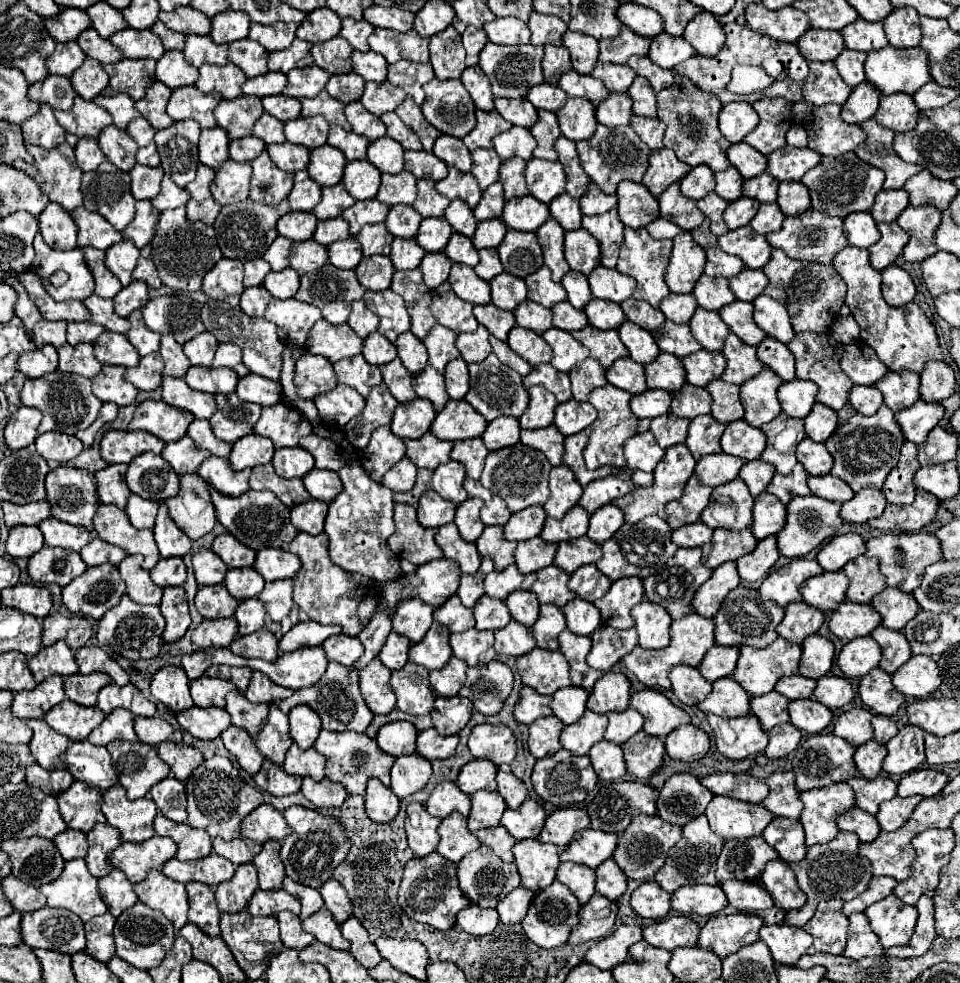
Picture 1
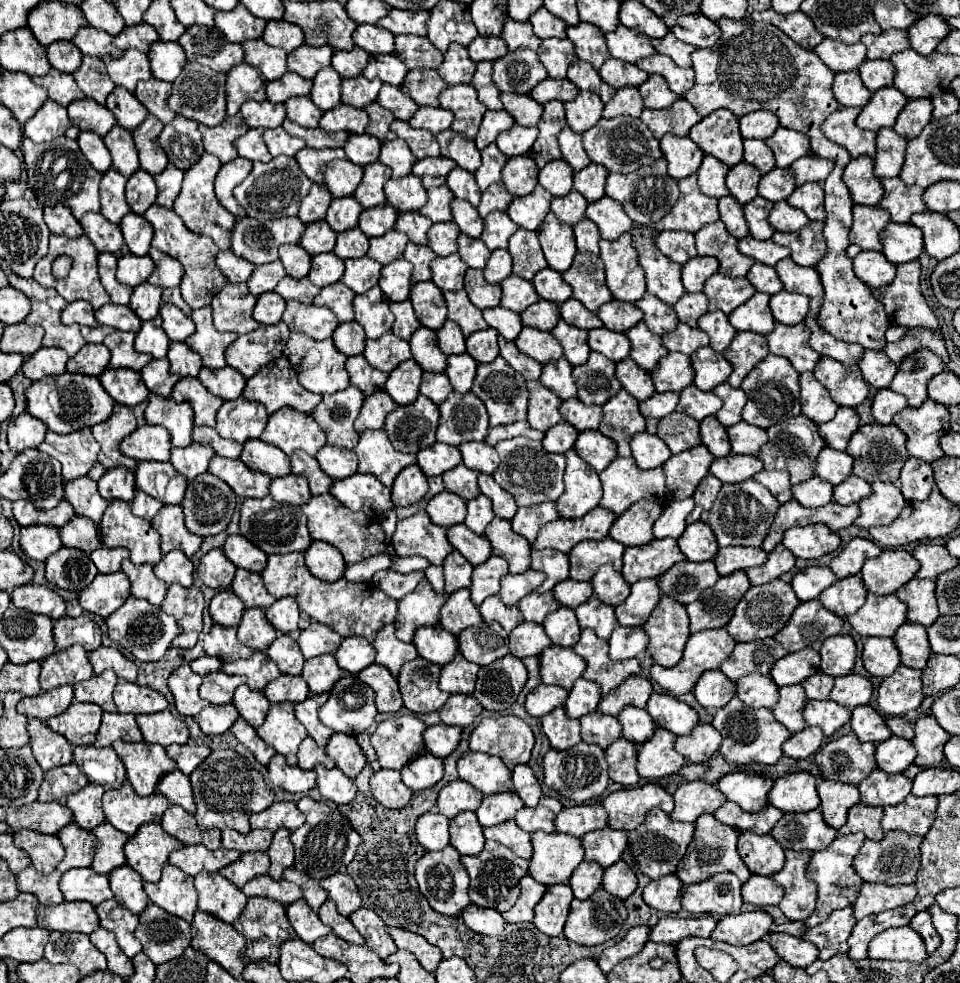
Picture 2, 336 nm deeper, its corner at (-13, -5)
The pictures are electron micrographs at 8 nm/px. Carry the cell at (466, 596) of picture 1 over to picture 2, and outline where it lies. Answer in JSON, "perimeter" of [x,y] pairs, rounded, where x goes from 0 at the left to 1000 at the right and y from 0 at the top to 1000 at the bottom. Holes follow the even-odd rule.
{"perimeter":[[[511,566],[507,572],[495,576],[491,590],[491,610],[499,616],[507,606],[520,602],[520,590],[528,584],[528,572],[520,566]]]}

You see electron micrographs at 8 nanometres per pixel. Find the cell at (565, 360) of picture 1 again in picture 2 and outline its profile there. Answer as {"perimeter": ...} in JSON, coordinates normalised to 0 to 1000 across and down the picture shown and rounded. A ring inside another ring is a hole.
{"perimeter":[[[582,326],[582,330],[574,336],[574,340],[584,348],[589,364],[603,372],[614,364],[614,350],[611,350],[611,338],[605,334],[599,334],[595,330],[589,330],[589,326]]]}

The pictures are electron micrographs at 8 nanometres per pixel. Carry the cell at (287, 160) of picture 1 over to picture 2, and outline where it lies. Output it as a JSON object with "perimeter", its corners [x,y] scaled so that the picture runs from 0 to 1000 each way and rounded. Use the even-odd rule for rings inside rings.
{"perimeter":[[[316,151],[316,153],[311,153],[307,157],[307,163],[309,163],[311,171],[328,187],[336,185],[339,169],[345,163],[351,163],[351,161],[359,161],[359,153],[357,151],[351,151],[351,153],[324,153],[324,151]]]}

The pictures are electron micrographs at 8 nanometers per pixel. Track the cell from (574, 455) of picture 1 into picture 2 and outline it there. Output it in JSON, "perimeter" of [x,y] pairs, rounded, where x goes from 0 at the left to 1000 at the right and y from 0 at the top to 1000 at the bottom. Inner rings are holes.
{"perimeter":[[[624,437],[605,439],[599,450],[599,460],[622,480],[630,478],[643,466],[643,452]]]}

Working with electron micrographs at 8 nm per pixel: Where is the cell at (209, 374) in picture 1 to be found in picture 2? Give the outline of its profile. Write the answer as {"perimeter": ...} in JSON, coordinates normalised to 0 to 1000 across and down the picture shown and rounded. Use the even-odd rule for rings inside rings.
{"perimeter":[[[211,372],[207,378],[207,387],[218,399],[222,399],[224,403],[232,407],[249,405],[255,395],[255,383],[249,380],[247,376],[241,376],[239,372],[228,374],[228,376]]]}

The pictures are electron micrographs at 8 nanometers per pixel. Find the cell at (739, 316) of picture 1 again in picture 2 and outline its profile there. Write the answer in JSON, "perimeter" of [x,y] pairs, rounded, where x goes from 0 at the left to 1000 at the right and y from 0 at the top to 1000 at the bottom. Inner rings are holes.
{"perimeter":[[[786,297],[776,309],[759,319],[759,326],[768,336],[782,336],[797,342],[807,330],[807,323],[801,315],[801,301],[795,297]]]}

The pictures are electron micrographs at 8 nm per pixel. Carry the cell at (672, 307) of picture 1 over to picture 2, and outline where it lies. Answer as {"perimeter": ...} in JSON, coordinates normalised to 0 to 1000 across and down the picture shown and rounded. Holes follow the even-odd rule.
{"perimeter":[[[732,297],[728,299],[714,299],[707,303],[707,307],[703,309],[703,317],[707,321],[709,328],[718,330],[718,332],[726,332],[726,326],[736,317],[736,301]]]}

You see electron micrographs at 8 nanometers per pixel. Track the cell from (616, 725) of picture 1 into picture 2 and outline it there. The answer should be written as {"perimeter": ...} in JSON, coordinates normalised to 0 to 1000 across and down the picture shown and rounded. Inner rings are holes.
{"perimeter":[[[661,718],[649,720],[645,724],[645,734],[649,737],[649,751],[661,757],[674,755],[682,745],[682,734],[676,728],[676,724],[670,720],[661,720]]]}

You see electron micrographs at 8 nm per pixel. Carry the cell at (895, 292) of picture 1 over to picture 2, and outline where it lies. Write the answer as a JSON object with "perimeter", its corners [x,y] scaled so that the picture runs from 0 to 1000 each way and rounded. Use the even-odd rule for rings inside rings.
{"perimeter":[[[943,267],[934,271],[934,281],[928,289],[918,293],[916,307],[922,311],[922,319],[928,330],[943,334],[976,334],[976,321],[964,307],[957,293],[959,271],[957,267]]]}

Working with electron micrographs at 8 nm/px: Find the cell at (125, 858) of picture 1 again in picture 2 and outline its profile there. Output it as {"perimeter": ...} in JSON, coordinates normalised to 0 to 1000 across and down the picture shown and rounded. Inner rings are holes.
{"perimeter":[[[147,838],[145,846],[132,855],[130,871],[132,879],[147,889],[151,897],[166,897],[168,885],[174,879],[174,873],[184,863],[193,859],[174,846],[170,846],[168,838]]]}

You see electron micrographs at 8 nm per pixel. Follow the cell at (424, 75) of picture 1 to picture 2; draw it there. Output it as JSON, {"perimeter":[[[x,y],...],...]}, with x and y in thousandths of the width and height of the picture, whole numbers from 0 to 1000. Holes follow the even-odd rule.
{"perimeter":[[[434,69],[434,71],[424,73],[418,90],[436,108],[457,108],[455,98],[466,90],[466,83],[455,77],[455,71]]]}

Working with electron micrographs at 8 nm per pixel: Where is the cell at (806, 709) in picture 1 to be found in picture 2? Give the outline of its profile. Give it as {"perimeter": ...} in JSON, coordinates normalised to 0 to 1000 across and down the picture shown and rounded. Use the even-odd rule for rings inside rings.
{"perimeter":[[[843,712],[841,718],[836,720],[836,728],[843,739],[853,739],[859,745],[859,749],[866,749],[886,732],[886,722],[868,712],[855,712],[855,714]]]}

